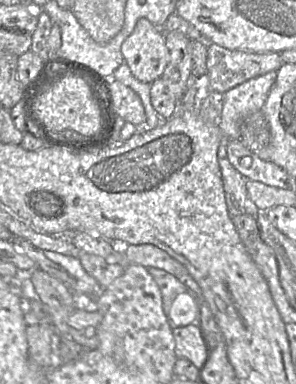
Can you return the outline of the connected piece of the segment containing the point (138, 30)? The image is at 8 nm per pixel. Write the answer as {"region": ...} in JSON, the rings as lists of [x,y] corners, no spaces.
{"region":[[[141,18],[121,47],[124,63],[135,78],[152,84],[163,74],[169,52],[164,32],[146,18]]]}

